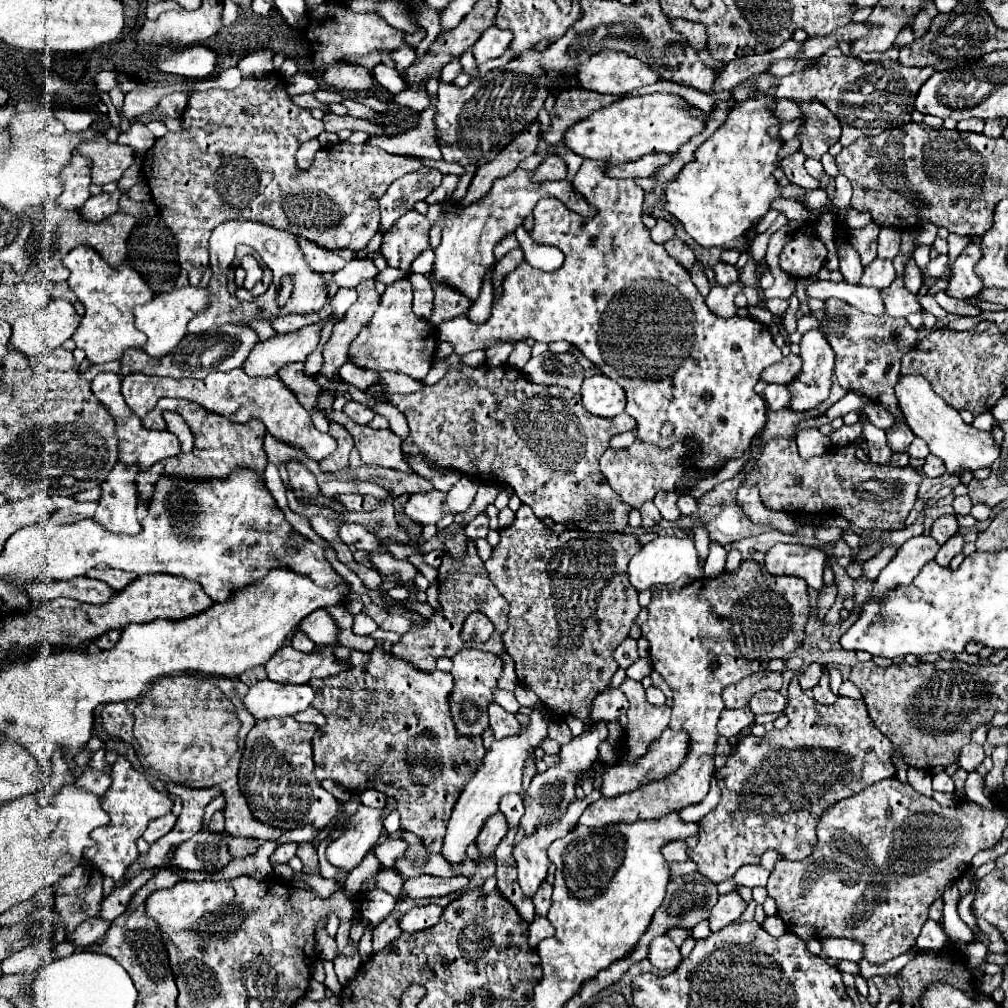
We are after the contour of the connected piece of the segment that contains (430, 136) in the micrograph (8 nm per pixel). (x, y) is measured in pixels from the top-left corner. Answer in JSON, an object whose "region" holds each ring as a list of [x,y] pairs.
{"region":[[[429,78],[427,82],[427,90],[429,90],[429,108],[425,112],[421,112],[421,120],[419,126],[399,134],[395,138],[387,138],[387,136],[375,136],[369,138],[367,144],[379,148],[385,148],[387,152],[393,154],[423,154],[425,158],[431,160],[443,160],[441,150],[435,141],[435,106],[437,106],[437,80]]]}

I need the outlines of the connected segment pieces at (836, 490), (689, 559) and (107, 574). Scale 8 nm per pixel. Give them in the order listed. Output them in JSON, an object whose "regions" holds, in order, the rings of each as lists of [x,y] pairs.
{"regions":[[[[775,438],[765,444],[759,454],[757,464],[747,474],[745,484],[755,484],[761,490],[761,500],[767,508],[785,512],[793,518],[815,518],[815,516],[829,516],[839,514],[851,522],[851,526],[859,530],[901,530],[905,528],[905,520],[917,500],[921,476],[913,466],[881,466],[873,464],[871,460],[863,462],[855,456],[855,446],[833,446],[821,456],[813,456],[809,460],[801,460],[795,438]]],[[[669,534],[657,536],[657,538],[659,540],[653,540],[653,542],[645,544],[641,548],[641,552],[635,554],[635,558],[631,558],[631,562],[629,562],[629,580],[639,592],[653,586],[653,584],[677,582],[681,576],[689,576],[691,580],[705,576],[705,570],[703,570],[705,562],[699,558],[693,534],[689,534],[685,538],[669,536]]],[[[105,568],[105,570],[89,570],[87,572],[93,578],[99,578],[103,582],[107,582],[113,590],[123,590],[129,582],[133,582],[137,576],[131,576],[131,572],[121,572],[121,570],[113,570],[113,568]]]]}

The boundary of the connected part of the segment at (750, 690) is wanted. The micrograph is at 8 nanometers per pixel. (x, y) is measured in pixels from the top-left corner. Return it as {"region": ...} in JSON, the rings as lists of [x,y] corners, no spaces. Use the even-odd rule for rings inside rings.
{"region":[[[755,672],[743,680],[739,680],[733,686],[727,686],[723,690],[723,700],[725,700],[725,708],[743,708],[749,706],[749,700],[753,698],[753,694],[761,692],[761,690],[781,690],[783,686],[783,676],[777,672]]]}

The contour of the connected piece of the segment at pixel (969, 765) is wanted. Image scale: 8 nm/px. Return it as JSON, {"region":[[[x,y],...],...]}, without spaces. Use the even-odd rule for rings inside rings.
{"region":[[[969,742],[961,748],[961,756],[959,756],[959,766],[967,772],[973,772],[985,758],[985,750],[981,744],[977,742]]]}

